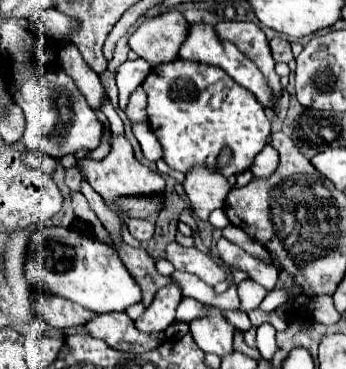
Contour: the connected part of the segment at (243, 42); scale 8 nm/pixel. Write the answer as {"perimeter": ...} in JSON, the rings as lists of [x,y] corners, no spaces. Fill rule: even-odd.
{"perimeter":[[[223,21],[215,25],[215,31],[221,39],[233,41],[265,75],[269,85],[273,85],[273,91],[277,91],[277,103],[281,99],[281,85],[279,75],[275,73],[275,61],[271,57],[271,47],[261,31],[259,25],[251,21]]]}

